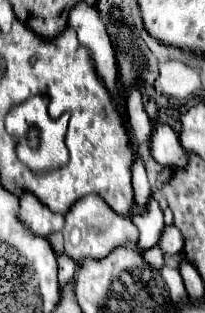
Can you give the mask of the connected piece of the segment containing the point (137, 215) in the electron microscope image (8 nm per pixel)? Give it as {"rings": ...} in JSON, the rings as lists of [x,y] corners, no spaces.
{"rings":[[[149,198],[145,208],[139,208],[137,204],[133,204],[129,218],[141,234],[139,236],[139,248],[141,250],[153,248],[159,242],[159,236],[163,230],[163,210],[159,208],[159,204],[153,198]]]}

